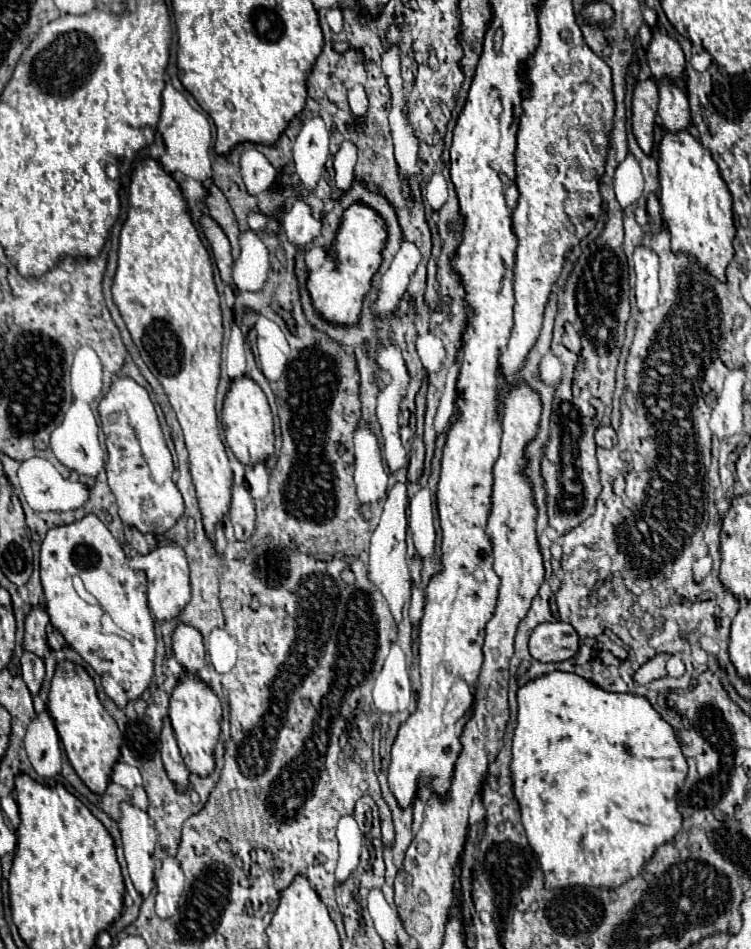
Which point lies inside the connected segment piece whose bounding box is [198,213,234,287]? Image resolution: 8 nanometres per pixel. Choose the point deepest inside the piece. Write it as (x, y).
(216, 237)

